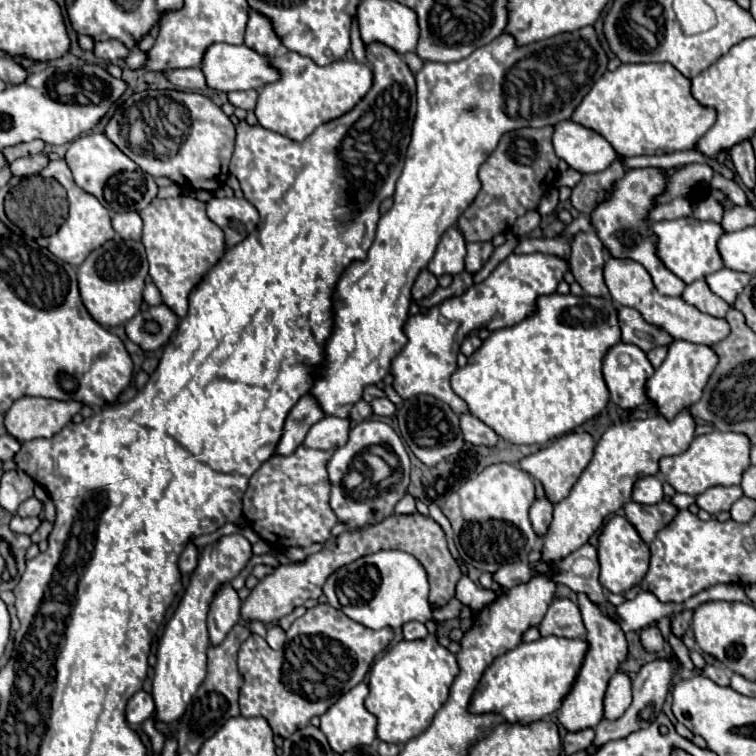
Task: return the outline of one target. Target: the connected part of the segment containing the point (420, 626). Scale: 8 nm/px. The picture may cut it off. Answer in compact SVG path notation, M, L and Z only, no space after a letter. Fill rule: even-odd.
M407 622L403 626L403 636L405 640L417 640L417 638L425 638L427 636L427 628L423 622Z

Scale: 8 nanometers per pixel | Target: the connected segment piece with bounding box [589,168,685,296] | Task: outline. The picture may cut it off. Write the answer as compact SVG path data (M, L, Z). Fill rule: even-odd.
M635 168L625 174L623 180L619 180L611 192L611 198L603 204L599 204L589 216L593 220L595 232L605 244L607 252L611 256L621 256L621 258L633 258L639 264L645 266L645 270L651 274L655 288L665 294L665 296L681 296L685 282L673 272L669 272L661 260L655 256L655 236L651 232L651 222L645 220L645 212L655 204L653 198L663 192L665 186L665 176L657 168Z

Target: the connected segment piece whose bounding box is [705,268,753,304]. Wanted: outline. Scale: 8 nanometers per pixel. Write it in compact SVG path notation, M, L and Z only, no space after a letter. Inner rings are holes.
M721 268L719 272L709 274L705 280L709 284L709 288L721 296L727 304L733 304L737 300L737 296L743 292L743 288L749 284L753 276L745 274L745 272L735 272L729 268Z

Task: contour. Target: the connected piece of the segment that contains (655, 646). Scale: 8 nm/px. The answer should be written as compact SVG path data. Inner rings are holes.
M655 624L643 628L639 640L647 652L661 652L663 650L663 636Z

